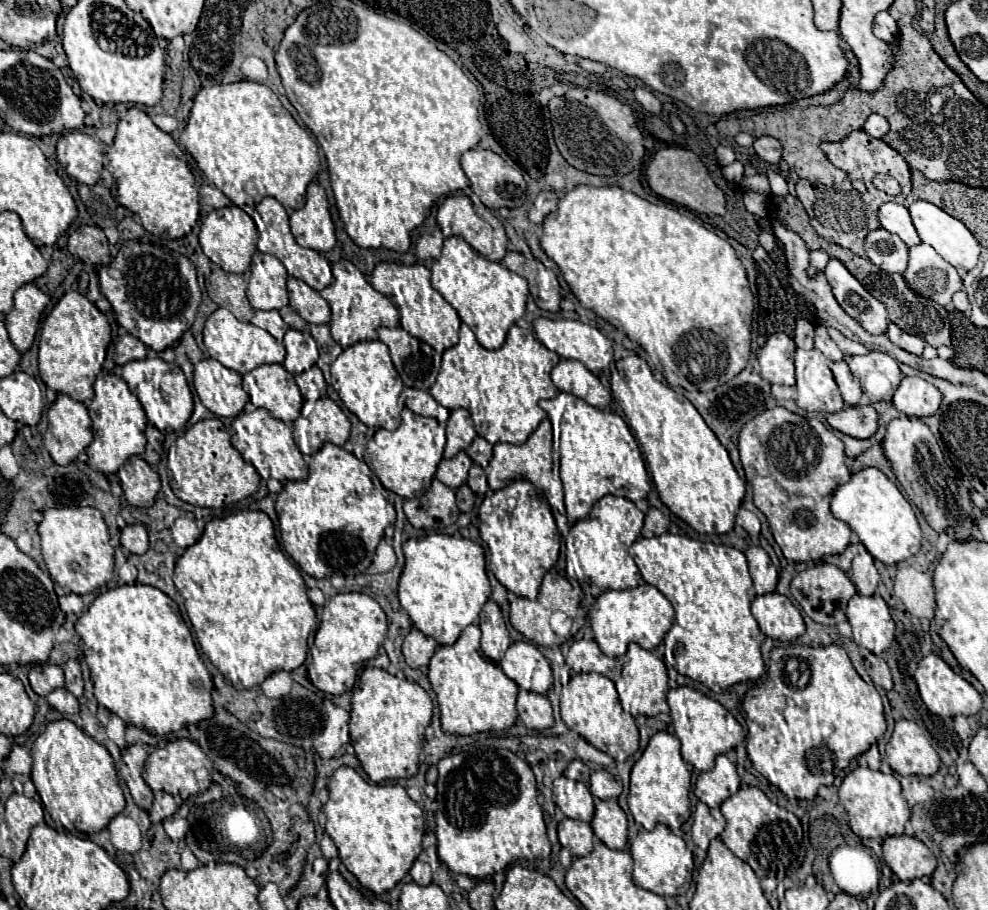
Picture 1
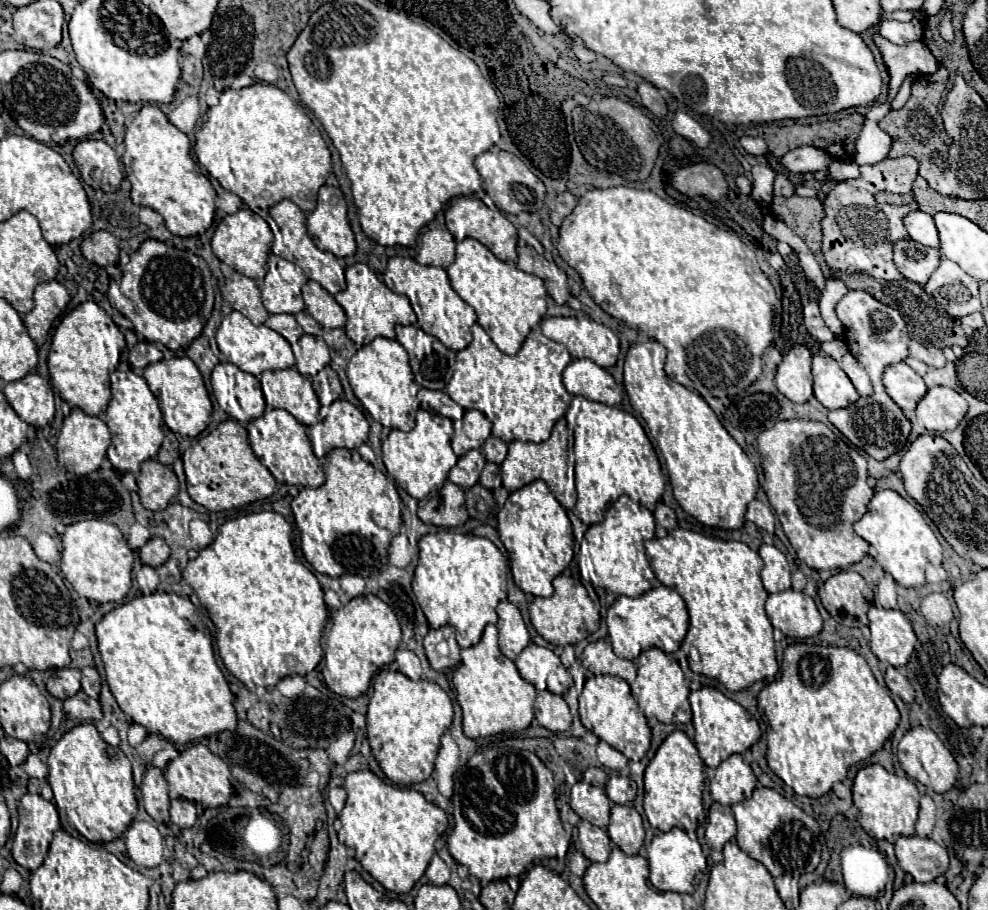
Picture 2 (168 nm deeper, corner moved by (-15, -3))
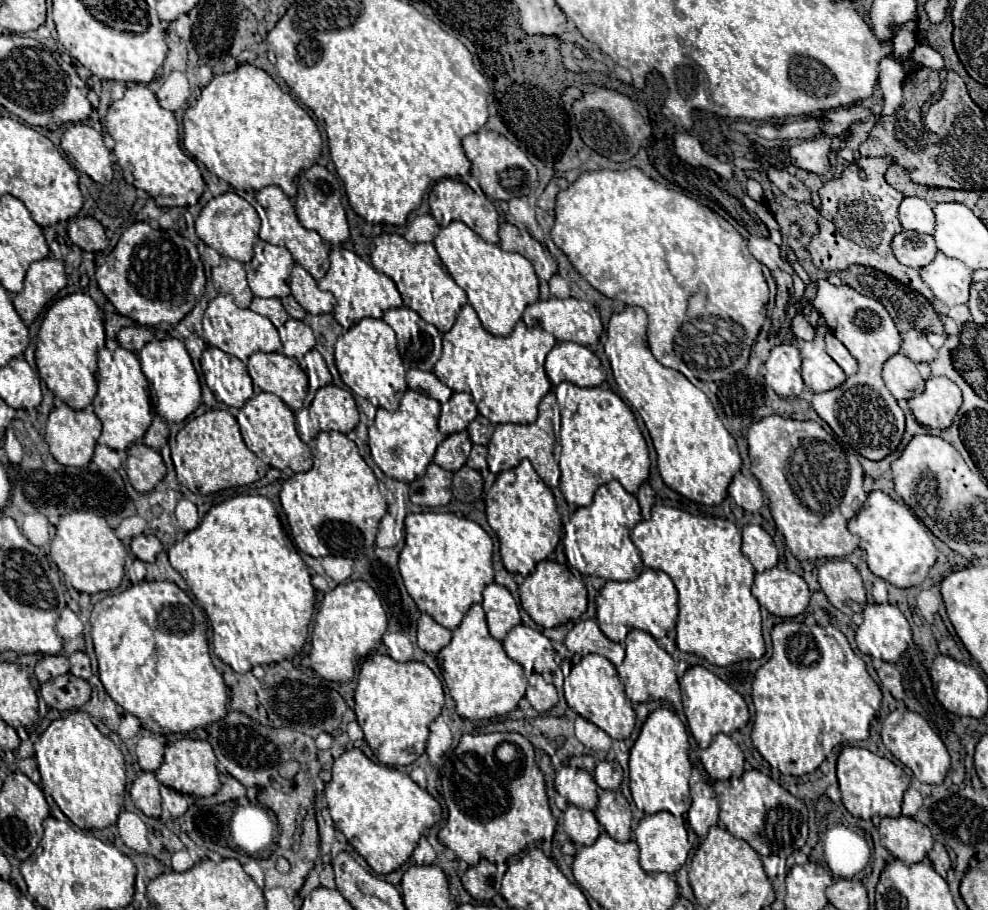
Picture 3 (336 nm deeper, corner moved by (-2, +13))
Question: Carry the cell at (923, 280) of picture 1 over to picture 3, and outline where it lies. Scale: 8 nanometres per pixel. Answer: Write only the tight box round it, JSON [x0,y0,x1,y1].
[919,252,971,308]

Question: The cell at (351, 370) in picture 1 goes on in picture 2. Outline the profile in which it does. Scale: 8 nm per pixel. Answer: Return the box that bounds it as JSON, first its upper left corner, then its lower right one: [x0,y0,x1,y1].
[348,338,420,432]

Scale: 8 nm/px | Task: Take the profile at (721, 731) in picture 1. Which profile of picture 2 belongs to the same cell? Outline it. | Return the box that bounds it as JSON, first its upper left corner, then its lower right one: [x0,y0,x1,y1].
[690,688,760,768]

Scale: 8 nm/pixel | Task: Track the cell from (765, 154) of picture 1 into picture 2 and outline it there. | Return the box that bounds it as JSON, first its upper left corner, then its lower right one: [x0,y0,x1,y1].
[780,146,832,172]

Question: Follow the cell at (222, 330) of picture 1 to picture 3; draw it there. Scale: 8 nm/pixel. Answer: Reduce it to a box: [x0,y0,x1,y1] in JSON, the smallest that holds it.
[203,296,281,362]

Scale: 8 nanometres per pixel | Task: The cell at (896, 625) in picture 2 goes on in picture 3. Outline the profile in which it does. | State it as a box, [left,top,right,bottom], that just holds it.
[855,604,911,664]

